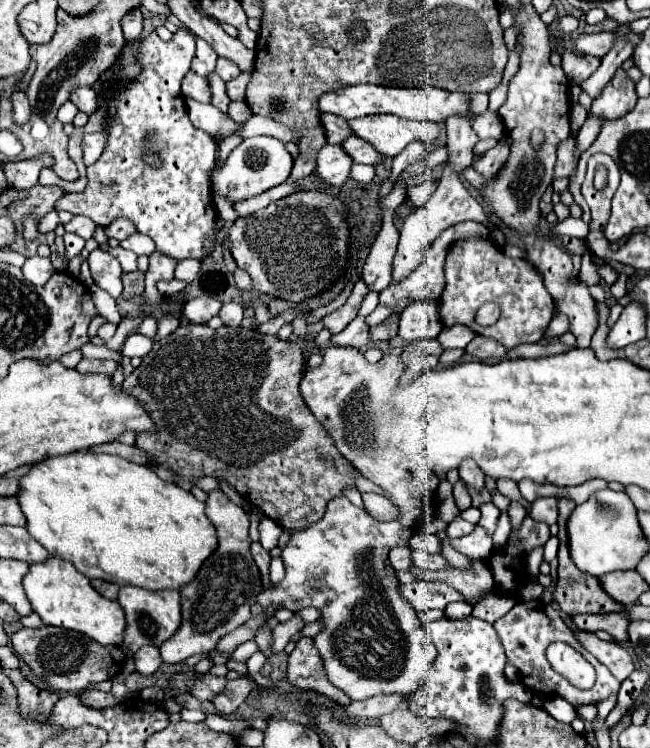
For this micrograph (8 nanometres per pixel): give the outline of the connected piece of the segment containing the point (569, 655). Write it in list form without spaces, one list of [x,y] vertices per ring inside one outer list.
[[[553,642],[547,648],[547,660],[573,686],[577,686],[581,690],[591,688],[591,684],[595,682],[595,670],[593,670],[593,666],[575,648],[571,648],[565,642]]]

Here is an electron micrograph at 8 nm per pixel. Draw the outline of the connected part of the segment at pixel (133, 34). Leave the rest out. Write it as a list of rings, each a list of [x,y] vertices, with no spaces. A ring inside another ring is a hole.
[[[133,8],[133,10],[129,10],[129,12],[123,16],[121,28],[123,28],[125,40],[135,40],[135,38],[141,34],[141,30],[143,30],[141,22],[143,22],[143,16],[141,16],[141,10],[139,10],[139,8]]]

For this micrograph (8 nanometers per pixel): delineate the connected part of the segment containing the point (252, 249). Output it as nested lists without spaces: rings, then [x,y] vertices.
[[[293,192],[243,220],[235,220],[229,230],[231,254],[237,266],[249,272],[257,292],[299,304],[329,288],[345,272],[349,230],[341,212],[341,200],[331,194]]]

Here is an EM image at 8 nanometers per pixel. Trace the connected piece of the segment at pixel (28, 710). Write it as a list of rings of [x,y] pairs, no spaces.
[[[5,670],[13,684],[17,686],[17,692],[19,692],[19,704],[23,708],[23,714],[29,714],[33,716],[35,720],[39,722],[45,722],[53,704],[57,702],[57,694],[51,694],[47,690],[41,690],[37,686],[33,686],[19,670]]]

